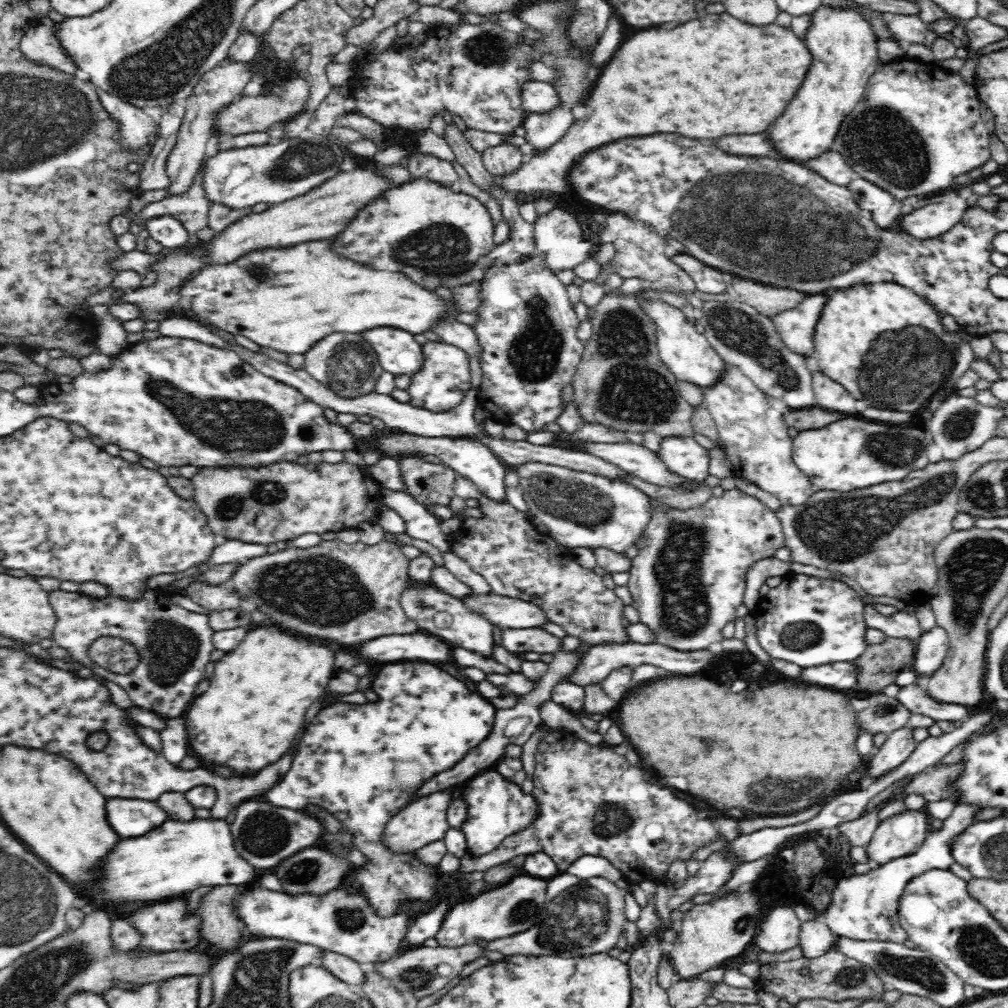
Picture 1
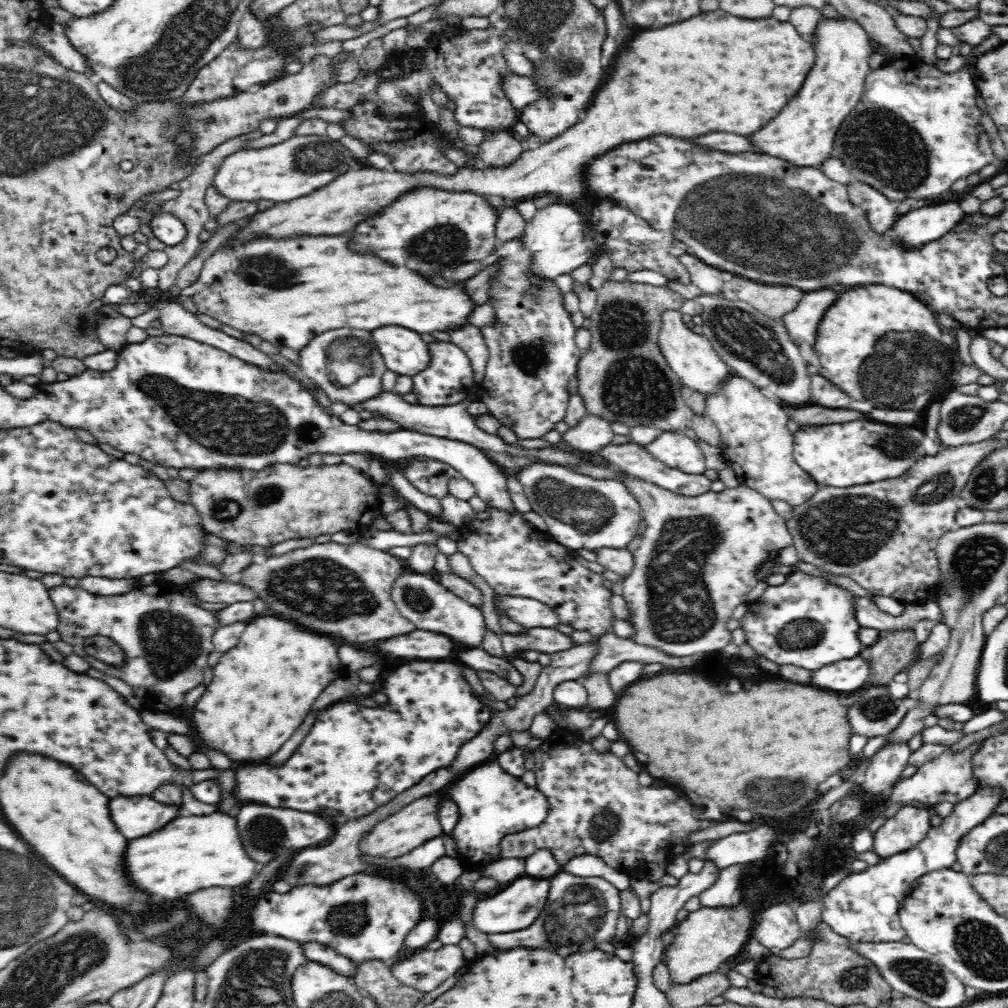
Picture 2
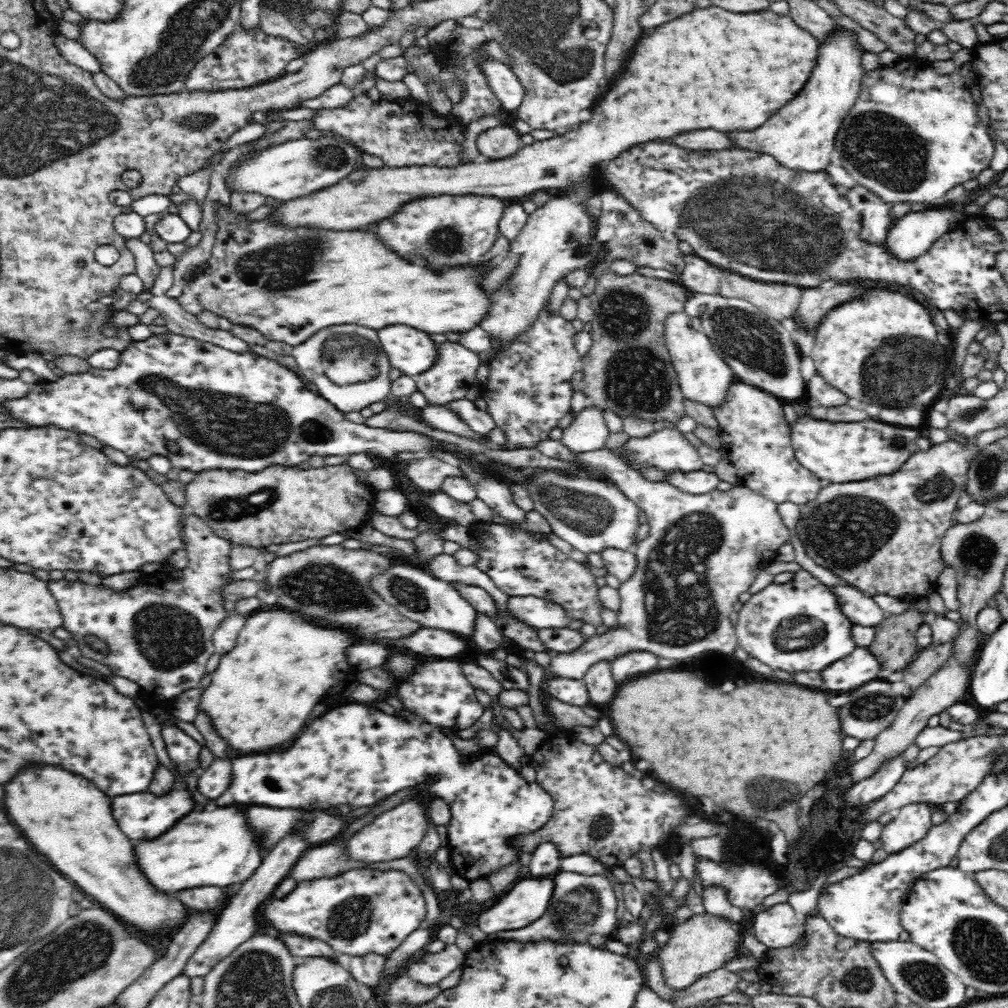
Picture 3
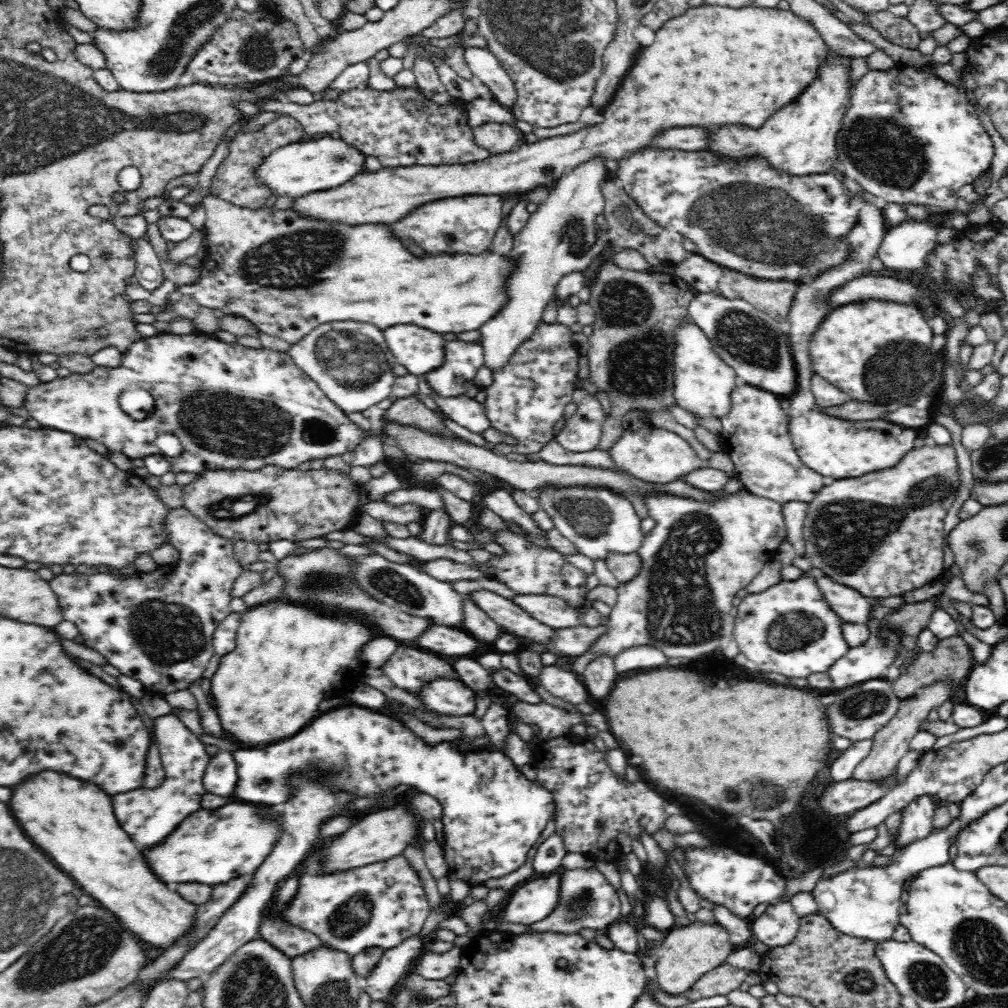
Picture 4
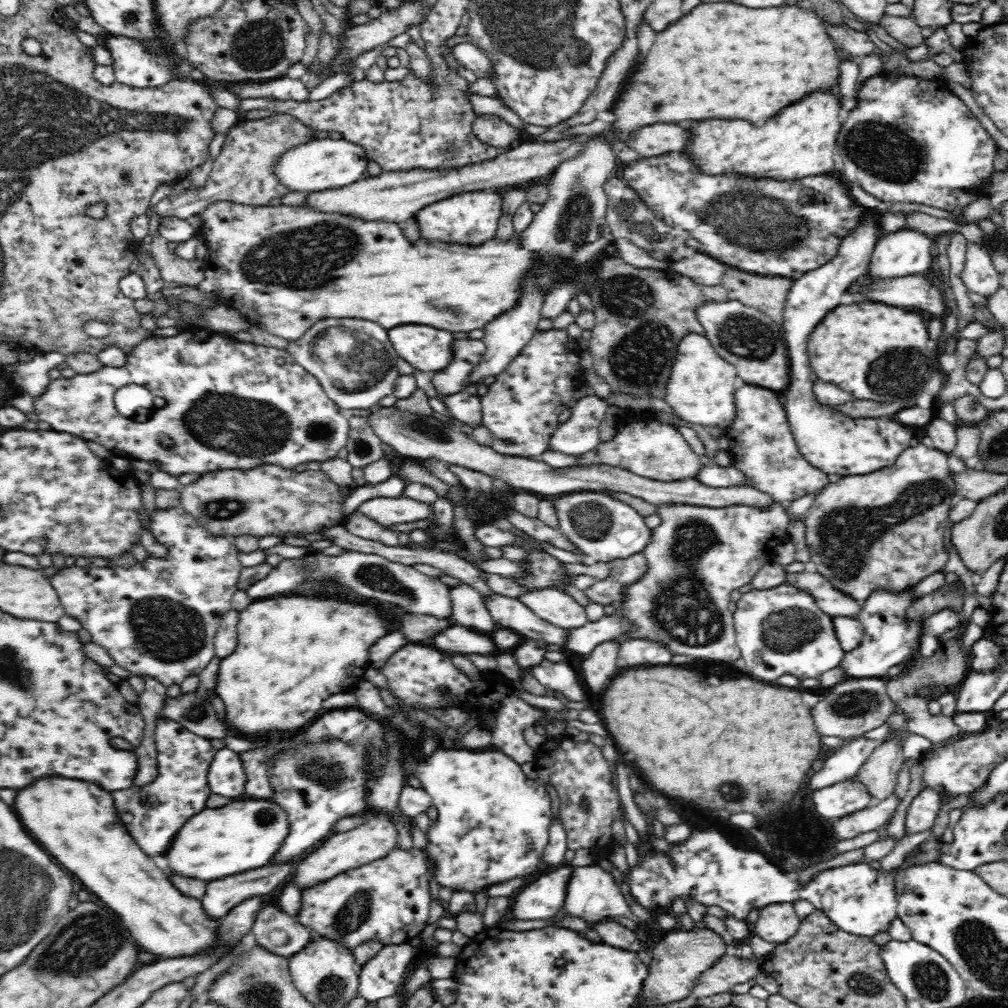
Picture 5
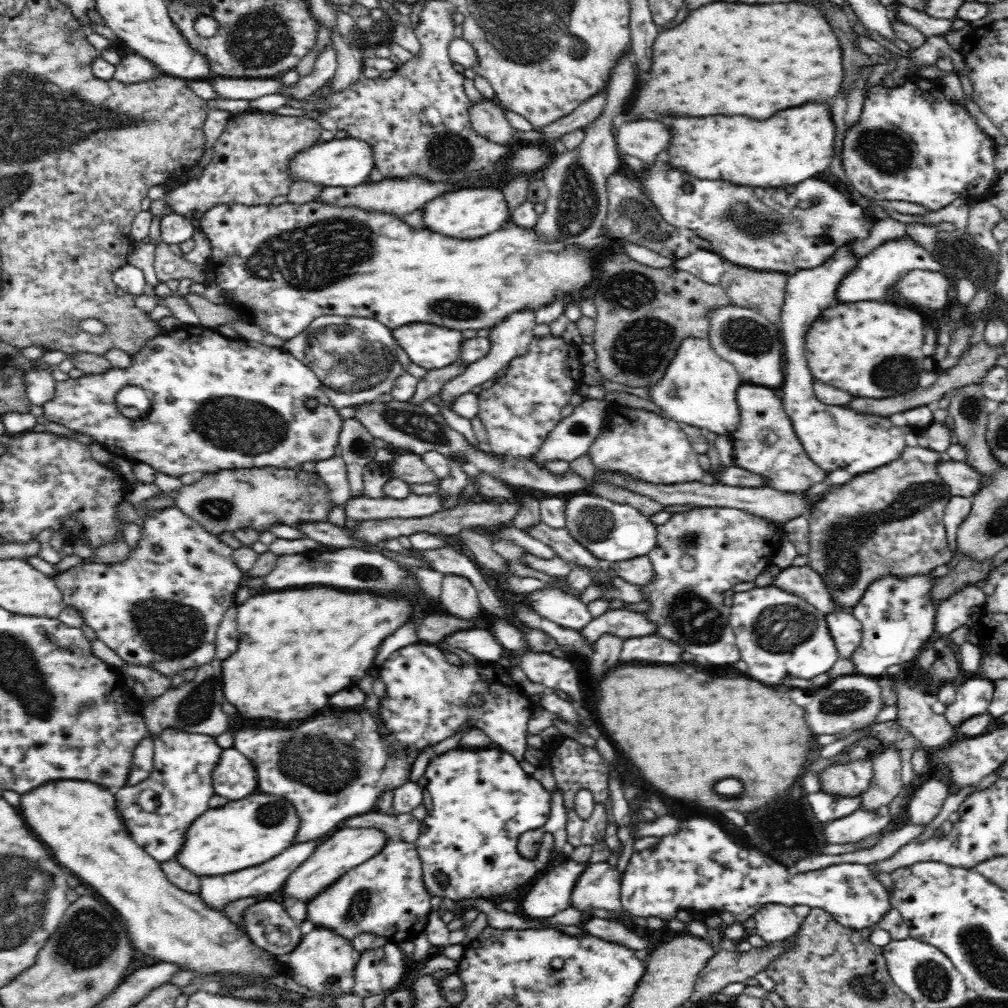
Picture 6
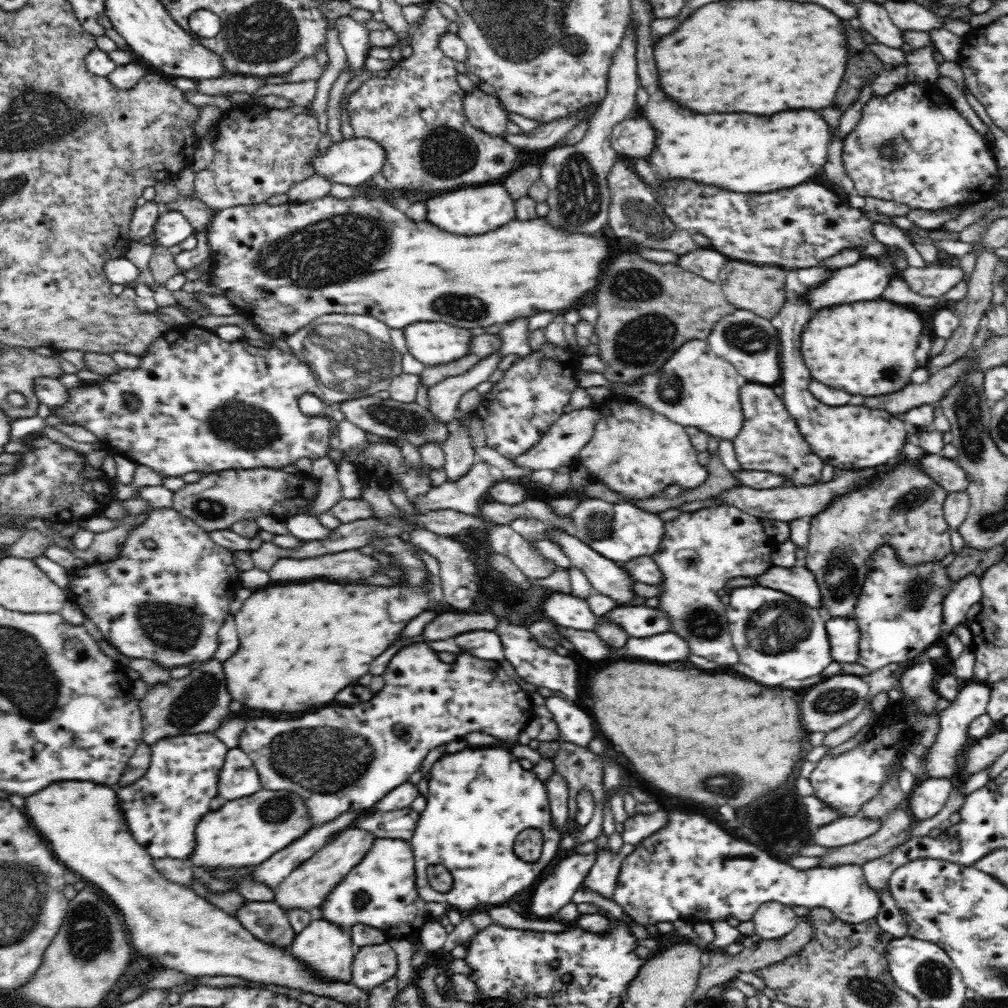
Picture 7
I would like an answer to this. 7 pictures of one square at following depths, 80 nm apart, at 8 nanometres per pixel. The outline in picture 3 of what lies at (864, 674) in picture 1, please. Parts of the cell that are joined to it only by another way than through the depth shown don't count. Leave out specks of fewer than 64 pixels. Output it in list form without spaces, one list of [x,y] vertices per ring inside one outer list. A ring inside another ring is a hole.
[[[907,609],[901,615],[889,615],[875,626],[875,637],[868,647],[880,664],[880,679],[887,673],[902,671],[924,648],[915,637],[918,626],[925,622],[916,609]]]

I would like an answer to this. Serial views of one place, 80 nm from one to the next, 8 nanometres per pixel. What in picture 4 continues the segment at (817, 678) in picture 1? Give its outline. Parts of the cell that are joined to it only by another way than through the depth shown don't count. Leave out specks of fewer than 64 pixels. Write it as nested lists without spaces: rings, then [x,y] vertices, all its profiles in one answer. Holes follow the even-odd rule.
[[[874,600],[873,617],[867,624],[869,626],[871,635],[866,641],[866,644],[862,646],[852,648],[846,653],[846,656],[842,656],[836,661],[836,664],[832,665],[832,668],[828,670],[830,672],[830,680],[832,680],[832,688],[836,690],[842,690],[842,688],[850,688],[850,686],[856,686],[858,683],[870,680],[880,679],[885,677],[888,666],[892,666],[894,663],[894,656],[896,656],[896,646],[898,646],[898,635],[896,631],[892,633],[890,631],[883,630],[883,637],[878,639],[878,630],[880,630],[880,622],[882,618],[886,616],[886,607],[882,607],[878,600]]]

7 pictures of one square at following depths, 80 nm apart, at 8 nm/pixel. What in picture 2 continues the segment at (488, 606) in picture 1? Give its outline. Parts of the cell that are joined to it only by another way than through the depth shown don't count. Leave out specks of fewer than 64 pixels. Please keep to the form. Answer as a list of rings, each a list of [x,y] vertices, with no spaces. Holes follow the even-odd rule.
[[[496,595],[492,605],[498,618],[506,617],[525,629],[554,628],[559,623],[554,609],[532,598]]]

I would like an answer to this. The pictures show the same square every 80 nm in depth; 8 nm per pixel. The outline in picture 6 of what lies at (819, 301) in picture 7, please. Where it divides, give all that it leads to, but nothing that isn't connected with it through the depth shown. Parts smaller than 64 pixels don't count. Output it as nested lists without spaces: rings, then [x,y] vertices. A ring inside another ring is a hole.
[[[900,236],[894,240],[888,240],[880,244],[863,256],[857,264],[855,271],[846,275],[838,287],[838,300],[842,302],[858,302],[858,300],[882,300],[886,295],[886,288],[894,284],[901,276],[904,276],[911,270],[925,270],[938,272],[942,266],[933,259],[921,244],[909,238],[909,236]]]

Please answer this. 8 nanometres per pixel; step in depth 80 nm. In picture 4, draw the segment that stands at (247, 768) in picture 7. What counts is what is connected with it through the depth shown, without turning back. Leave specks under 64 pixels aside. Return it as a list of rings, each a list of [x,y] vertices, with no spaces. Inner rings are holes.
[[[220,750],[210,759],[202,776],[204,792],[221,797],[228,796],[234,792],[236,782],[236,762],[232,754]]]

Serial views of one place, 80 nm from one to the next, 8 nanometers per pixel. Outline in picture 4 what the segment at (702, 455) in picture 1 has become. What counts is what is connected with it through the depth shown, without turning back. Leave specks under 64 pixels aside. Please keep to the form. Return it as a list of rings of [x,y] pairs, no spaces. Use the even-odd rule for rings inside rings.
[[[653,425],[644,426],[638,432],[625,431],[620,441],[608,452],[620,468],[649,484],[669,484],[704,466],[702,459],[684,438]]]

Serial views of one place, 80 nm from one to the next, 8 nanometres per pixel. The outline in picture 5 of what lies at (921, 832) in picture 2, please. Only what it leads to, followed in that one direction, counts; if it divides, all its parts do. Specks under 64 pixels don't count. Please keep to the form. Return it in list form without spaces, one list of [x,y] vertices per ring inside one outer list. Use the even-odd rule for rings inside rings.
[[[926,787],[915,796],[907,808],[906,834],[918,834],[931,830],[940,806],[946,800],[942,793]]]

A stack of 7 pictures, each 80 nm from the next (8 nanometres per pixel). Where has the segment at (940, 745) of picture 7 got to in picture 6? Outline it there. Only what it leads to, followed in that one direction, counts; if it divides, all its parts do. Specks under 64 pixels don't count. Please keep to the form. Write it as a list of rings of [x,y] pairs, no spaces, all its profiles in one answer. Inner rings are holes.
[[[976,674],[958,686],[956,700],[945,711],[948,722],[956,728],[956,736],[951,742],[961,737],[957,732],[960,722],[988,712],[994,692],[996,692],[995,682],[996,680]]]

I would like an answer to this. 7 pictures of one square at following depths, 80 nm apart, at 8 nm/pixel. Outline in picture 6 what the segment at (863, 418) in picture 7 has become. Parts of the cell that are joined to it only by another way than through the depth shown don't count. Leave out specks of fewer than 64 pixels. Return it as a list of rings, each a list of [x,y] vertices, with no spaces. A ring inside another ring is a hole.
[[[851,240],[839,246],[823,265],[787,275],[785,303],[779,318],[781,326],[778,328],[784,340],[784,360],[786,360],[784,366],[786,380],[783,380],[781,386],[782,402],[796,437],[814,464],[827,474],[844,471],[847,477],[870,473],[896,460],[907,448],[908,434],[908,428],[900,428],[884,416],[868,416],[856,414],[854,410],[848,408],[836,410],[834,406],[824,406],[820,400],[816,400],[812,392],[814,376],[810,374],[806,364],[804,338],[812,322],[818,320],[818,316],[822,316],[822,310],[830,308],[836,302],[839,284],[847,274],[855,271],[858,261],[863,257],[853,252],[854,243],[855,240]]]

